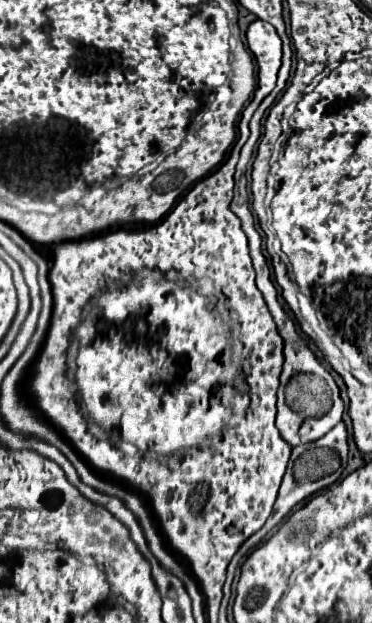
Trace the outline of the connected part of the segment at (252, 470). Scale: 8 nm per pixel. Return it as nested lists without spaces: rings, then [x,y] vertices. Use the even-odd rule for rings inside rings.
[[[255,20],[249,24],[247,46],[257,62],[257,90],[242,113],[237,126],[237,140],[227,160],[213,174],[197,182],[159,224],[135,232],[117,230],[57,245],[54,264],[49,272],[53,295],[50,343],[54,346],[50,346],[50,359],[35,360],[26,386],[29,398],[36,398],[31,400],[33,404],[46,419],[54,421],[53,425],[65,428],[60,431],[77,446],[80,455],[90,461],[90,466],[111,473],[115,478],[123,478],[129,484],[135,484],[139,492],[145,492],[155,516],[159,518],[163,536],[169,538],[169,546],[187,560],[191,572],[195,574],[199,590],[205,596],[205,604],[221,602],[221,588],[231,558],[271,516],[291,452],[289,444],[281,440],[273,424],[273,416],[277,412],[277,376],[283,360],[281,336],[259,288],[255,286],[247,236],[245,232],[233,232],[233,228],[241,228],[241,222],[229,208],[233,198],[235,164],[239,160],[241,146],[249,138],[249,122],[263,98],[275,88],[281,66],[281,38],[269,22]],[[137,272],[145,272],[143,276],[149,276],[137,276],[137,280],[133,278]],[[93,298],[101,298],[101,306],[93,308],[93,312],[85,312],[81,320],[82,309],[85,310]],[[229,337],[234,337],[232,357],[227,348]],[[229,358],[238,365],[239,373]],[[70,360],[77,369],[71,380],[73,384],[66,378],[67,368],[72,365]],[[93,425],[99,426],[105,435],[92,434],[90,426]],[[116,434],[132,448],[118,448]]]

